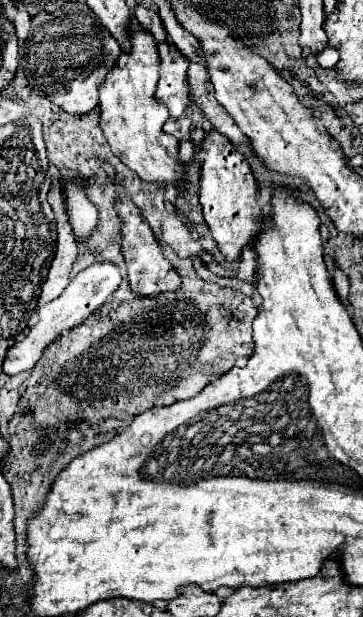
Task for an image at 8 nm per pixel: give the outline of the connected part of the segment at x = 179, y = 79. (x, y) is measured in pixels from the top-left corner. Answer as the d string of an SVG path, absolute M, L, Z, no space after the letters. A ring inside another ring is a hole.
M168 42L158 44L160 54L160 80L156 86L156 102L170 110L172 120L180 120L190 104L188 96L188 60L180 52L172 52Z

